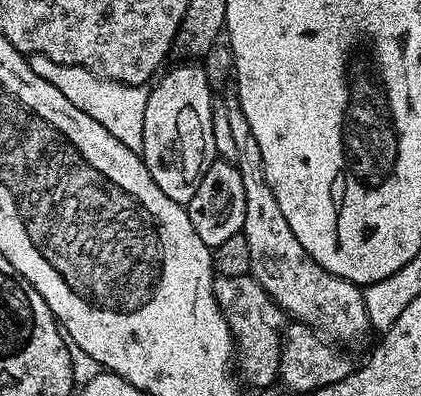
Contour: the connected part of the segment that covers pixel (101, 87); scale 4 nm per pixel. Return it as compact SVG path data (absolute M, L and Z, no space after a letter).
M31 55L29 61L36 74L44 77L44 81L52 81L52 85L56 85L56 89L60 89L60 93L64 93L64 97L68 97L68 101L76 105L76 109L88 113L92 121L100 121L100 125L104 125L104 129L108 129L108 133L112 133L116 141L124 141L128 149L141 152L144 145L144 111L147 108L151 90L149 86L137 87L117 83L83 67L57 63L43 55Z

